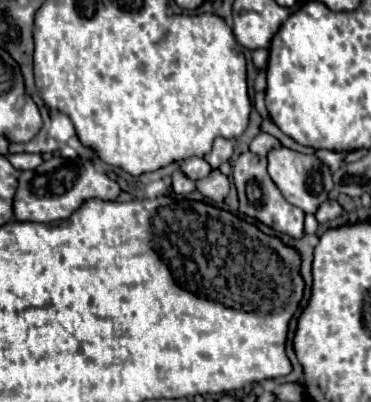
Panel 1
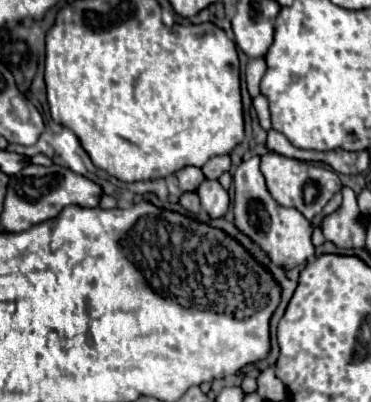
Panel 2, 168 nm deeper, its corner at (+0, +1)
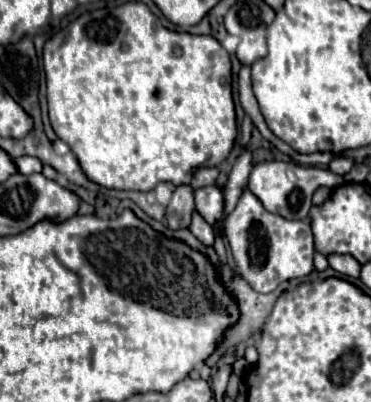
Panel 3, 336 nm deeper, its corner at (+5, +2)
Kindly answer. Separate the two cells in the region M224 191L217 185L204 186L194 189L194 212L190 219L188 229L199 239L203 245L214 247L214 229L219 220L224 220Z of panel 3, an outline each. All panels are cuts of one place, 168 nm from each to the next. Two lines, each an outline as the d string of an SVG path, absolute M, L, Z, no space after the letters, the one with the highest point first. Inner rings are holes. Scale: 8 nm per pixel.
M217 185L194 189L194 211L201 214L212 229L219 220L224 220L224 207L224 191Z
M196 211L192 212L192 218L190 219L188 229L203 243L203 245L214 247L214 229L209 226L208 222L205 222L201 214L198 214Z

